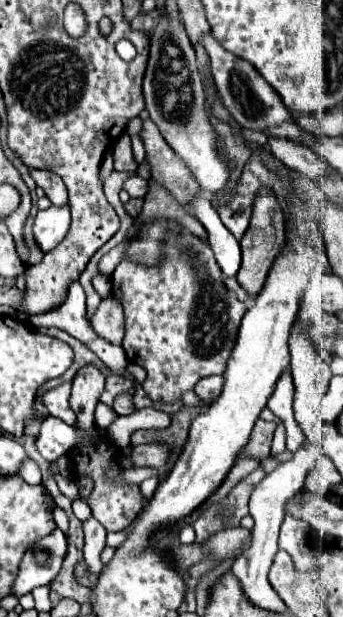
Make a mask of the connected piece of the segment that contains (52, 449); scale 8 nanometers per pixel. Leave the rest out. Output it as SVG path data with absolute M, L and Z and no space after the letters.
M45 417L39 437L37 437L37 449L39 453L47 459L47 461L57 461L61 455L69 453L73 447L83 445L95 437L105 437L107 429L103 427L93 427L93 431L85 431L85 429L75 429L71 425L67 425L65 421L57 419L57 417Z

